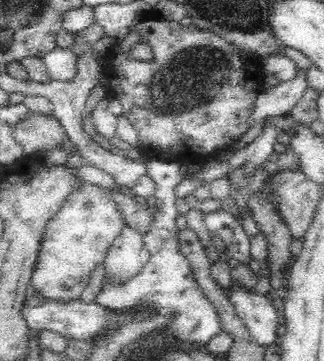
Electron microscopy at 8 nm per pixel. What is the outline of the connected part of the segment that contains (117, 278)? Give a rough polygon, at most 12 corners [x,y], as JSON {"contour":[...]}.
{"contour":[[126,225],[104,259],[104,282],[121,285],[148,262],[144,236]]}

